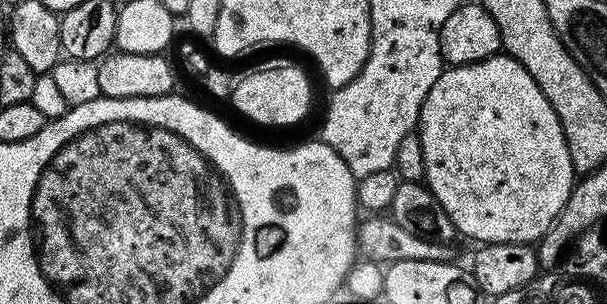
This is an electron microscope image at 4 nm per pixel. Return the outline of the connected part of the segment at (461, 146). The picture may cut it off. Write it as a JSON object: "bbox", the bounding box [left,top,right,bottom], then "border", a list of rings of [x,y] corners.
{"bbox":[417,53,576,244],"border":[[[498,53],[487,60],[478,61],[475,64],[461,66],[450,66],[446,68],[433,83],[429,93],[422,104],[421,115],[417,132],[422,143],[422,151],[425,158],[424,182],[436,201],[443,207],[449,219],[454,223],[456,232],[475,239],[480,244],[491,244],[493,242],[521,242],[523,244],[534,244],[542,240],[544,234],[551,229],[551,225],[564,209],[565,203],[571,197],[575,186],[576,172],[572,167],[572,156],[569,155],[568,143],[564,137],[563,128],[557,113],[553,111],[552,104],[545,98],[536,80],[529,75],[529,71],[521,63],[517,63],[510,56]]]}

